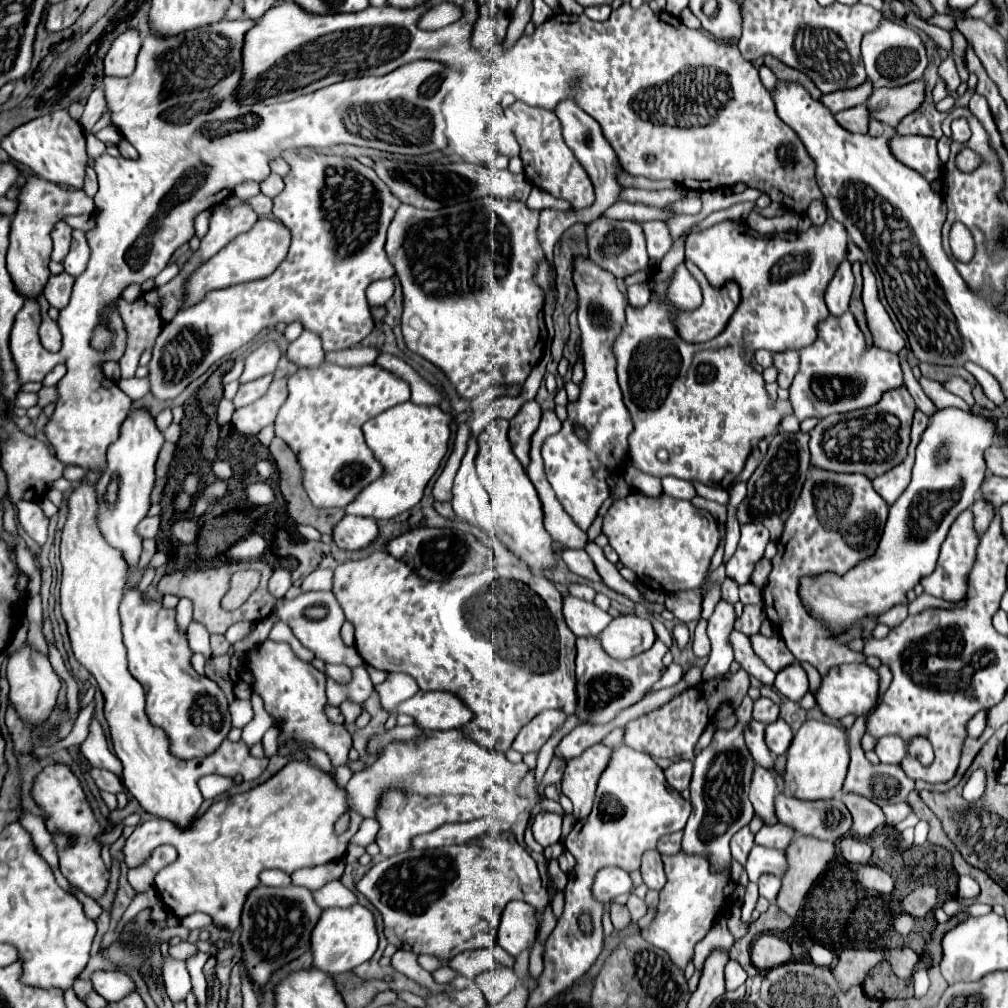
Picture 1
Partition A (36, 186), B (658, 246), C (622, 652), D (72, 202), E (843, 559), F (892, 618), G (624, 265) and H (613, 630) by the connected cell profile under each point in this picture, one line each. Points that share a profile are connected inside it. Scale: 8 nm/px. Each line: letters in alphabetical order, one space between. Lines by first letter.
A D
B
C H
E
F
G

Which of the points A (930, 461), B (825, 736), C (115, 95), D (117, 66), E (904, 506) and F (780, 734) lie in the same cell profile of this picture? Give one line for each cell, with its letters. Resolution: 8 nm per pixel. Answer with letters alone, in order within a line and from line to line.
A E
B
C
D
F

